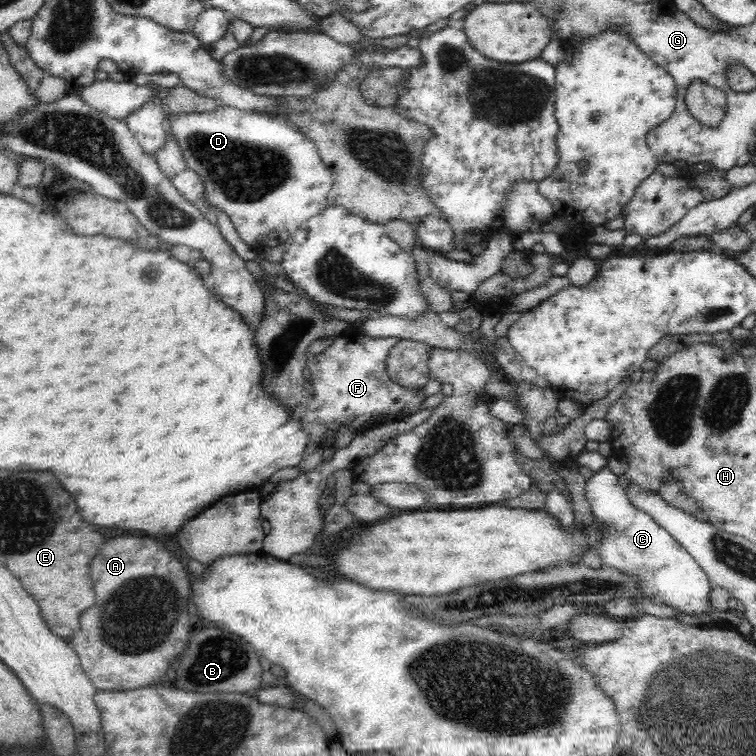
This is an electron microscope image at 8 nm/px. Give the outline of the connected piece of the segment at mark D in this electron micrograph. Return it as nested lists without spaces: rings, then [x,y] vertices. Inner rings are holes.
[[[220,106],[218,110],[214,110],[214,112],[204,113],[188,112],[178,114],[168,109],[166,123],[168,127],[167,134],[172,136],[182,149],[185,161],[187,162],[187,169],[196,172],[196,174],[200,176],[200,180],[204,185],[204,203],[206,203],[208,207],[222,209],[224,214],[228,216],[228,219],[232,221],[234,229],[236,229],[236,232],[238,232],[240,238],[244,240],[244,243],[247,246],[250,246],[251,248],[272,248],[281,243],[286,243],[290,239],[290,235],[293,232],[296,232],[296,228],[298,228],[304,220],[319,215],[320,212],[328,206],[328,192],[333,185],[332,174],[330,170],[326,168],[326,164],[324,164],[323,160],[319,157],[319,152],[314,142],[301,133],[286,117],[262,112],[244,112],[240,109],[224,108],[223,106]]]

